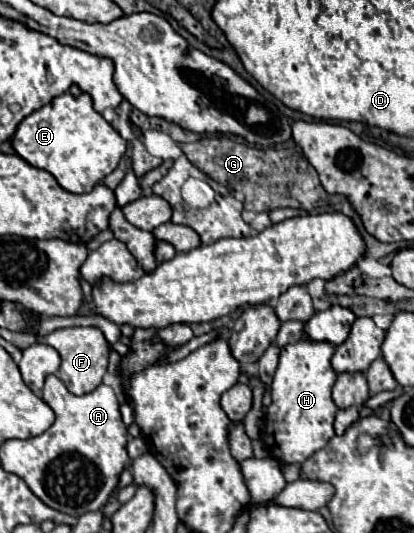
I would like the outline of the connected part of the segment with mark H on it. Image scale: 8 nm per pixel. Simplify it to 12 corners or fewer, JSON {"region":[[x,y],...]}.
{"region":[[335,346],[281,348],[261,442],[303,464],[335,434]]}

